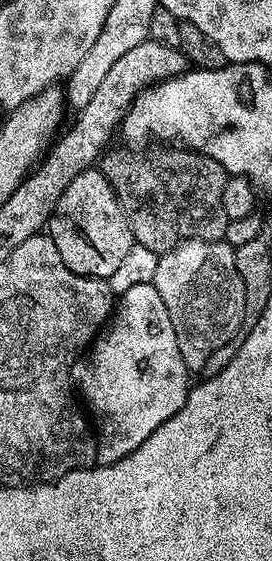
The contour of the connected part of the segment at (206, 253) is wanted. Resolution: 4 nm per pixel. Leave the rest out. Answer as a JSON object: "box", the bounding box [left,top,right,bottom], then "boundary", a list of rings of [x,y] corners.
{"box":[152,238,246,372],"boundary":[[[187,238],[185,242],[179,242],[173,250],[159,255],[152,285],[158,288],[158,296],[162,296],[166,312],[170,312],[170,324],[174,324],[174,336],[178,336],[182,364],[186,364],[190,372],[203,372],[206,360],[210,360],[210,356],[214,356],[214,352],[222,348],[222,344],[240,333],[240,325],[244,319],[246,288],[242,284],[242,276],[238,276],[234,247],[223,240],[211,242],[205,238]]]}

